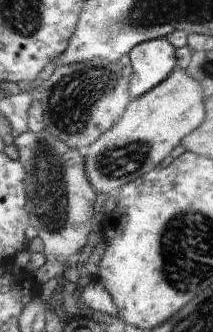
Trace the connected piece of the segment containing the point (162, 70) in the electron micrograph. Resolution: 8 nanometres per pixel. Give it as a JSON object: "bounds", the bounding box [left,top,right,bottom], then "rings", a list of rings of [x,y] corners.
{"bounds":[129,37,176,101],"rings":[[[164,37],[136,45],[129,54],[131,101],[141,99],[176,69],[175,48]]]}

